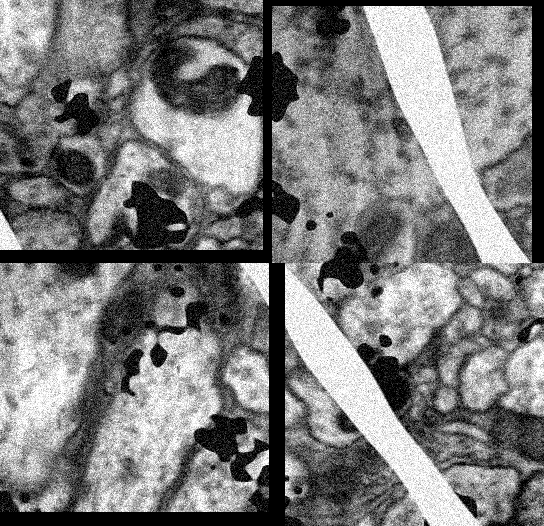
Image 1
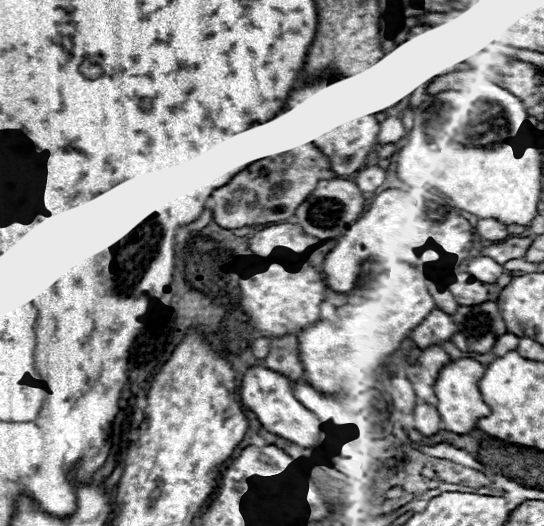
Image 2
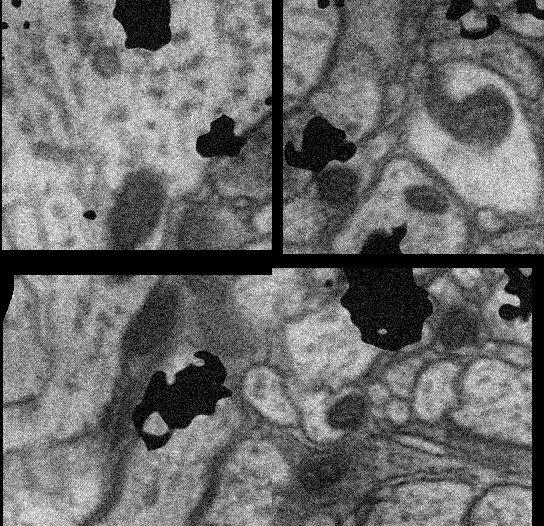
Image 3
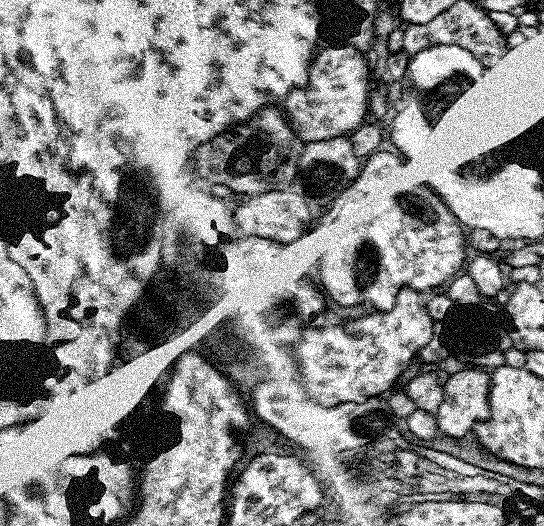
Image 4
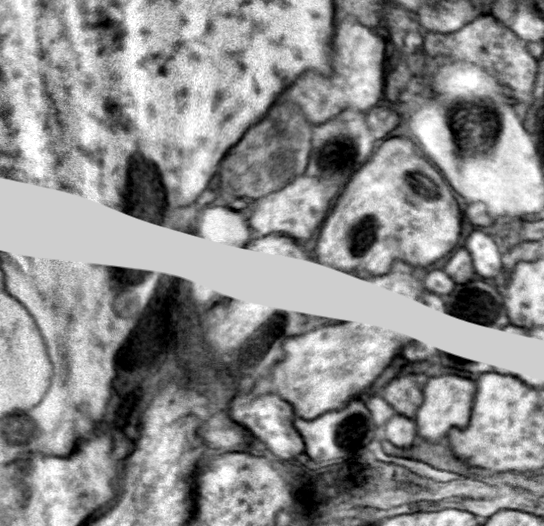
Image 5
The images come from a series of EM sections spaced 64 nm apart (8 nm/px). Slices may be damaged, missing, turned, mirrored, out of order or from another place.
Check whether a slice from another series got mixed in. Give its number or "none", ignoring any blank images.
none

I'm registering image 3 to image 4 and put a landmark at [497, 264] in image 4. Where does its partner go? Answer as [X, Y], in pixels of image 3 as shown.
[500, 247]

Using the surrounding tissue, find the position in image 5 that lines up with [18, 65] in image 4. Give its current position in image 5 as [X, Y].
[34, 60]

